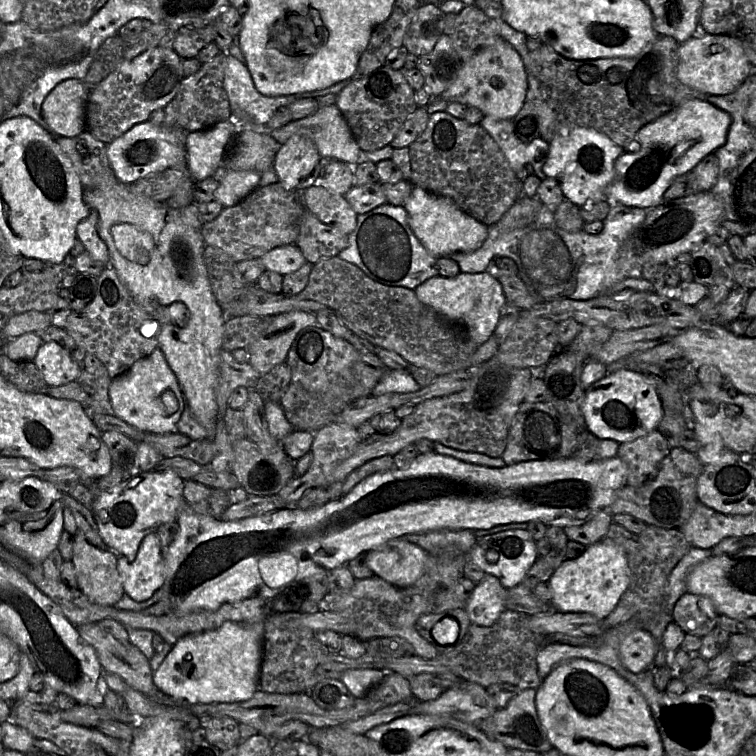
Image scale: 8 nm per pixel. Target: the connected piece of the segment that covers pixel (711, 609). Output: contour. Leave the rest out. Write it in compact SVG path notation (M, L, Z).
M685 592L673 609L673 621L686 634L705 637L717 626L717 613L711 599Z

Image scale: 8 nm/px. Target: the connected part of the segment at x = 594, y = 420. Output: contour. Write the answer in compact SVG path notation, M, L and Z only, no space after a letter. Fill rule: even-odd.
M629 368L607 373L585 390L582 411L588 430L599 439L613 439L619 444L634 441L657 429L664 414L655 381Z

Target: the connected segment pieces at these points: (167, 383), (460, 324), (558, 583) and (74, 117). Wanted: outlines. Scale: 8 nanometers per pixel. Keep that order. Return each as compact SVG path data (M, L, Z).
M158 347L149 356L136 361L125 373L113 378L109 397L116 417L140 431L155 434L176 432L185 408L185 397L179 382Z
M488 271L460 272L455 277L434 276L416 287L414 292L421 303L433 309L460 330L469 343L478 347L494 333L507 302L502 285Z
M604 537L597 543L587 546L584 553L575 558L567 559L555 570L548 583L551 589L551 604L562 613L589 613L603 621L618 605L630 580L628 558L624 550L614 541Z
M68 79L56 85L45 98L42 116L57 135L74 137L86 130L88 93L82 80Z

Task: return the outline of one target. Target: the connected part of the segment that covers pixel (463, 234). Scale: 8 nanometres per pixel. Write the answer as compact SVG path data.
M413 186L411 195L403 205L409 226L427 251L442 257L455 252L472 252L485 241L489 227L463 212L448 197L438 196Z

